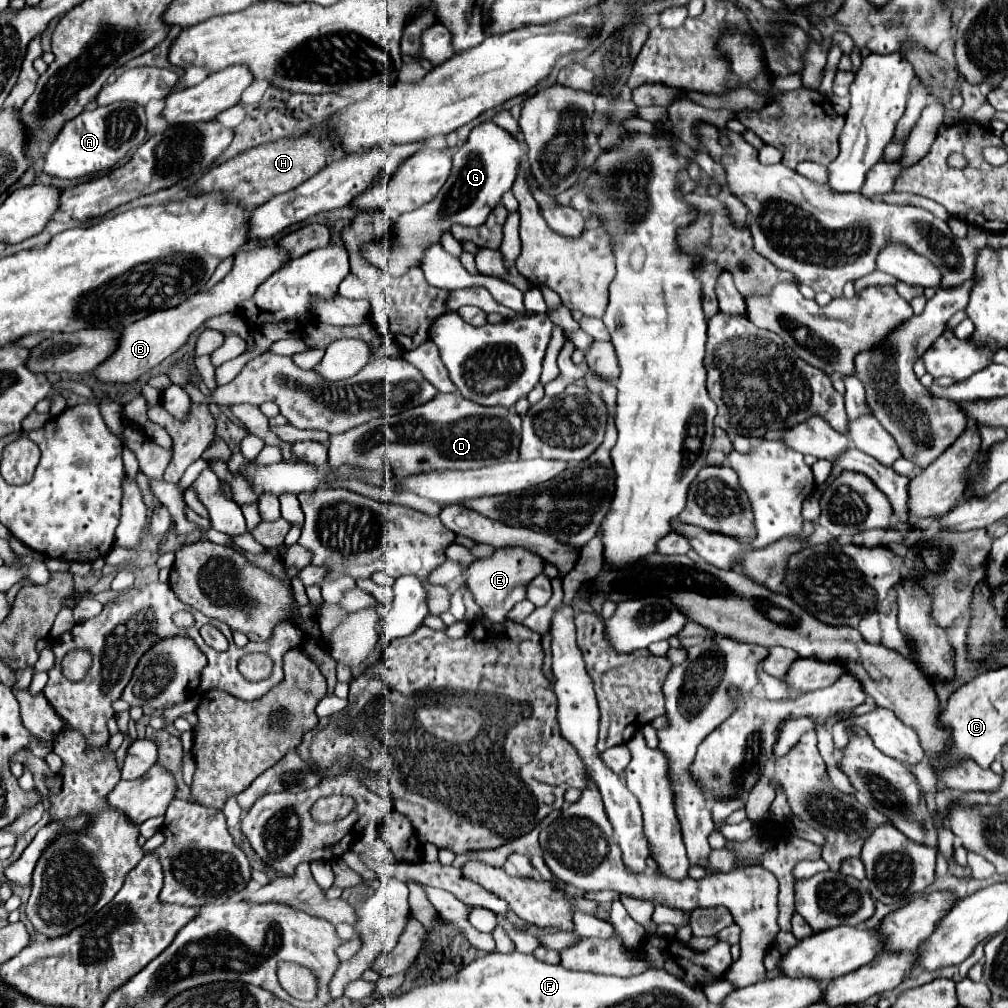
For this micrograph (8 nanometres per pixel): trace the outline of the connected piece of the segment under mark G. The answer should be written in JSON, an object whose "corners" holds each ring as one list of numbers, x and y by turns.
{"corners":[[483,121,473,127,469,139,453,153,451,175,437,197,415,211,399,215,395,219,395,235,381,243,367,243,363,247,363,257,393,277,403,275,413,265,421,265,425,247,439,241,439,235,453,223,479,227,487,219,489,211,501,201,501,195,513,187,523,155,525,143,511,133,505,133,505,129,493,121]]}

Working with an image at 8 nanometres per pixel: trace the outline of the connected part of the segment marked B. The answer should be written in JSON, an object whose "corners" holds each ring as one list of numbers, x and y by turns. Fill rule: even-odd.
{"corners":[[277,245,257,247,249,253,239,253,235,257,235,267,231,269,231,273,221,283,217,283,211,291,197,293,197,295,189,297,189,301,183,301,177,309,165,309,161,313,151,313,149,317,125,327,121,337,119,337,119,345,115,347,115,353,111,357,107,357,107,361,97,365,97,369,91,371,91,375,97,377,101,383,131,383,131,381,137,381,143,373,151,371,163,359,167,359,171,353,175,353,187,341,187,337,205,323,205,319,221,315,221,313,237,311,237,307,245,299,249,299,255,293,255,289,273,271,277,271,285,263,287,263,287,253]]}

